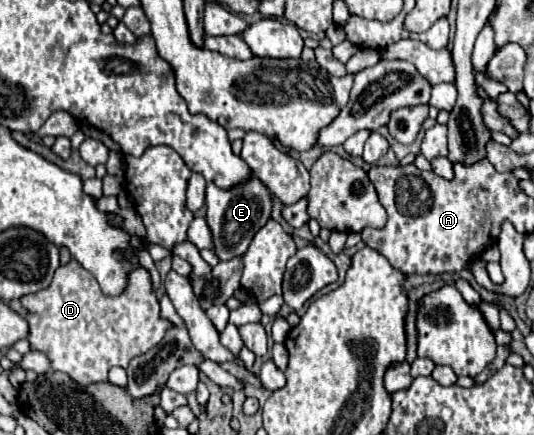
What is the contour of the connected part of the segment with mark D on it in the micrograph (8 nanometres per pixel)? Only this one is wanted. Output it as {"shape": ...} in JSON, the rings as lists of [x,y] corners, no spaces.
{"shape":[[[71,260],[67,266],[57,268],[55,278],[49,288],[45,288],[43,292],[25,296],[21,302],[29,310],[29,314],[27,314],[27,322],[29,322],[27,340],[31,342],[31,348],[45,352],[51,360],[53,370],[69,374],[73,380],[79,380],[79,384],[105,382],[107,374],[113,366],[127,368],[131,358],[147,352],[149,348],[159,344],[163,334],[173,326],[171,322],[163,320],[159,316],[159,310],[161,310],[159,300],[151,290],[151,278],[145,268],[137,268],[135,272],[131,272],[127,292],[111,298],[101,292],[99,284],[91,276],[91,272],[87,272],[81,264],[75,264],[75,260]]]}

